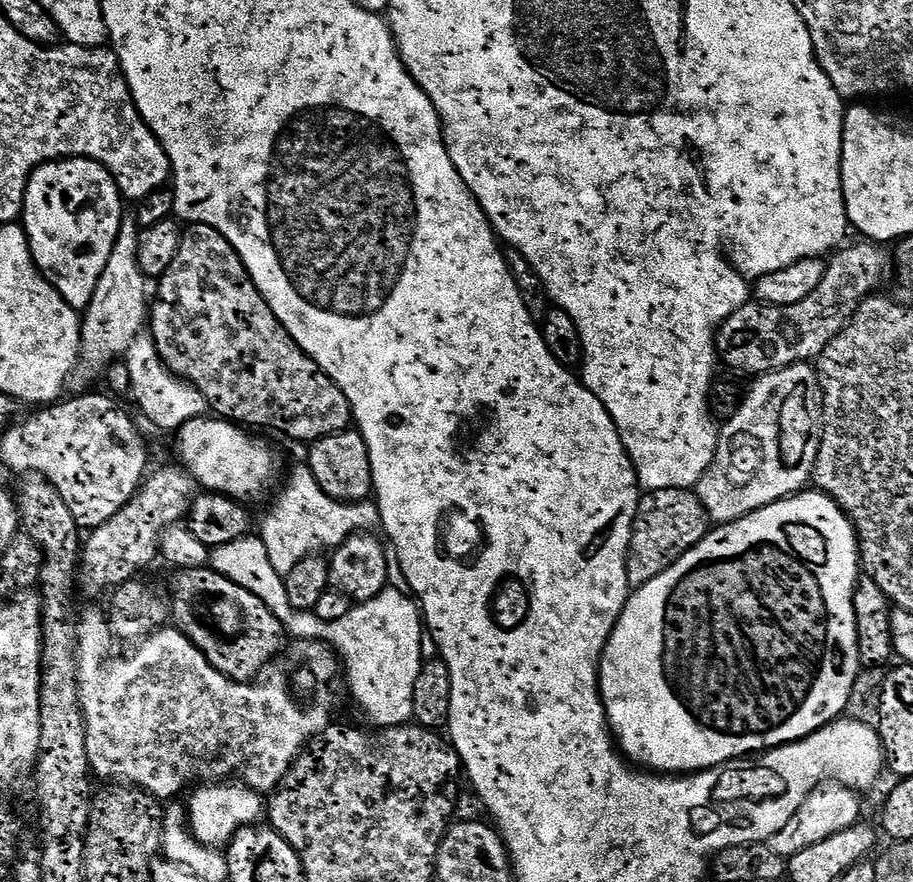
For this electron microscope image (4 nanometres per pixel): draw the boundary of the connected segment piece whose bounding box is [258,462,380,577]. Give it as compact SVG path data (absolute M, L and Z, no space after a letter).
M307 463L300 465L292 472L288 480L288 488L280 492L280 497L272 504L272 509L264 516L264 525L258 528L258 535L264 540L267 557L274 569L285 577L302 562L304 556L319 553L320 548L335 550L351 536L367 533L380 524L380 511L371 499L345 502L336 500L314 478Z

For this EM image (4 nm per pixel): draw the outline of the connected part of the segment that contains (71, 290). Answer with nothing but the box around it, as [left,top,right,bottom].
[22,156,126,310]

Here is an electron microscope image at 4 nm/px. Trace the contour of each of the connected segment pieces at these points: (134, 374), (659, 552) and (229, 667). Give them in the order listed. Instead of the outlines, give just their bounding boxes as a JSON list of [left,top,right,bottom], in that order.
[[126,334,209,434],[627,488,710,588],[170,566,286,681]]

